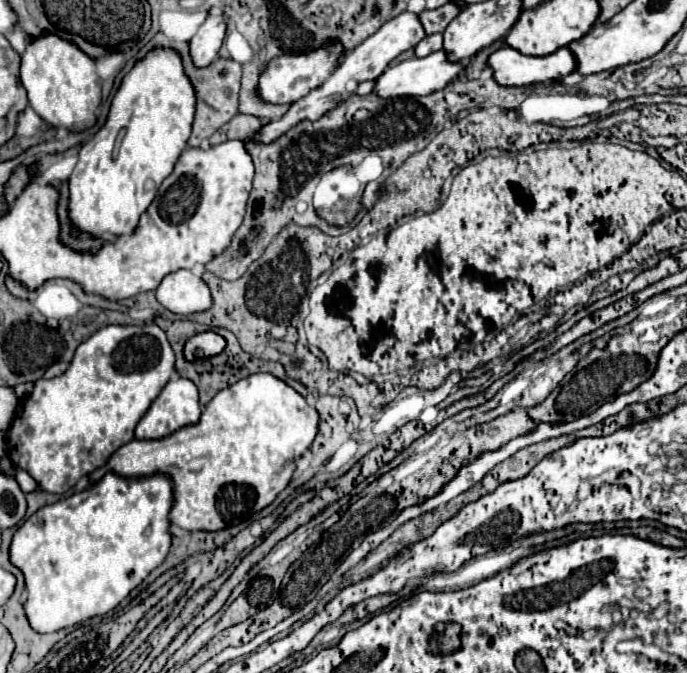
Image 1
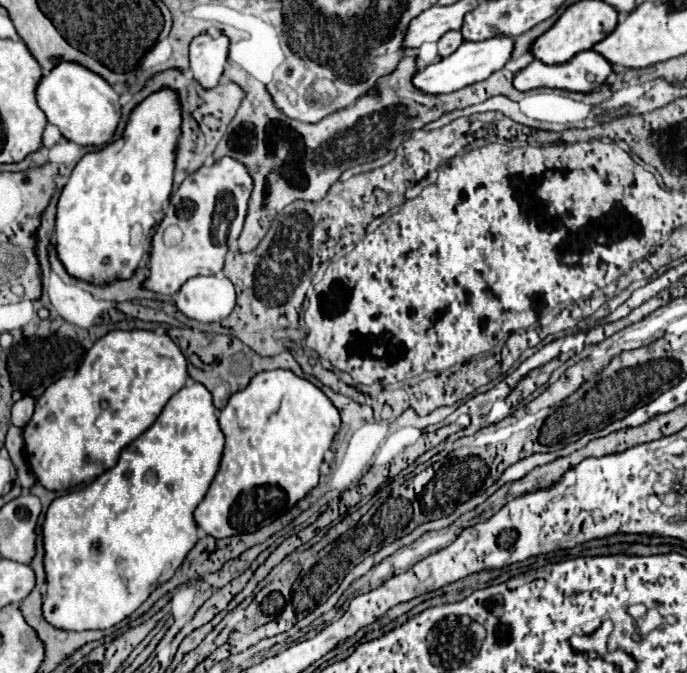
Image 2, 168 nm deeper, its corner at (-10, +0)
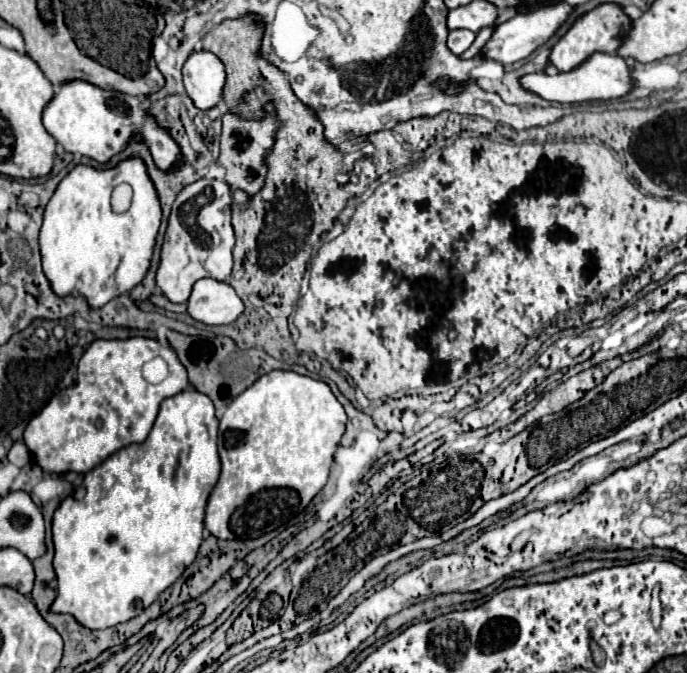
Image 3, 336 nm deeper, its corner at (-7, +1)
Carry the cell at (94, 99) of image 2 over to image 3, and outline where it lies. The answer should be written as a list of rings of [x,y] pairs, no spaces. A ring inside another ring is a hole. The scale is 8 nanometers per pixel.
[[[83,80],[57,88],[57,94],[43,112],[43,126],[67,152],[93,158],[99,164],[107,164],[115,154],[123,152],[133,136],[141,136],[141,140],[149,146],[153,162],[161,172],[171,172],[183,162],[181,146],[173,140],[169,130],[161,128],[157,120],[141,108],[139,98],[101,90]]]

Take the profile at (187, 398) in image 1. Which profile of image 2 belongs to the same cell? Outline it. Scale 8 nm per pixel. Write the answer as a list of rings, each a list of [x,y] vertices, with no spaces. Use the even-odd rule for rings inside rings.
[[[194,381],[170,397],[152,427],[120,453],[116,467],[96,477],[88,487],[56,497],[42,523],[48,587],[42,603],[44,619],[66,631],[108,629],[130,617],[160,583],[168,581],[198,541],[192,513],[218,471],[222,449],[224,435],[218,427],[212,395]]]

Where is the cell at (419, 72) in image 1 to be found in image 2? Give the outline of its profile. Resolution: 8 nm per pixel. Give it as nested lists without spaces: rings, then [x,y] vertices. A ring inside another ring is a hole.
[[[494,37],[494,39],[486,39],[486,41],[478,41],[478,43],[472,43],[472,41],[462,43],[452,55],[440,59],[438,63],[424,67],[422,71],[416,71],[412,77],[412,83],[416,89],[420,89],[422,93],[428,93],[428,95],[442,95],[442,93],[458,91],[466,85],[484,81],[494,71],[502,69],[504,63],[510,59],[512,47],[514,47],[514,41],[510,37]]]

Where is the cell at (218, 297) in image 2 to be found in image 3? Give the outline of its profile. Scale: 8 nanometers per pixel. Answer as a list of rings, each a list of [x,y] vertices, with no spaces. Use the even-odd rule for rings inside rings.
[[[203,278],[193,286],[191,298],[187,302],[187,312],[193,320],[209,326],[233,324],[245,306],[243,300],[227,282],[217,282]]]

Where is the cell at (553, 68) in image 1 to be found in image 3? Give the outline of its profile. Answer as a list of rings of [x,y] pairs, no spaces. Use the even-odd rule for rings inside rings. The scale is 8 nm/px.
[[[595,52],[589,60],[585,60],[581,66],[577,66],[571,72],[559,72],[559,74],[527,74],[521,78],[523,88],[539,94],[545,100],[561,102],[561,104],[575,104],[575,102],[591,102],[591,100],[617,100],[627,96],[633,90],[631,80],[631,68],[627,66],[625,58],[619,54],[603,54]]]

